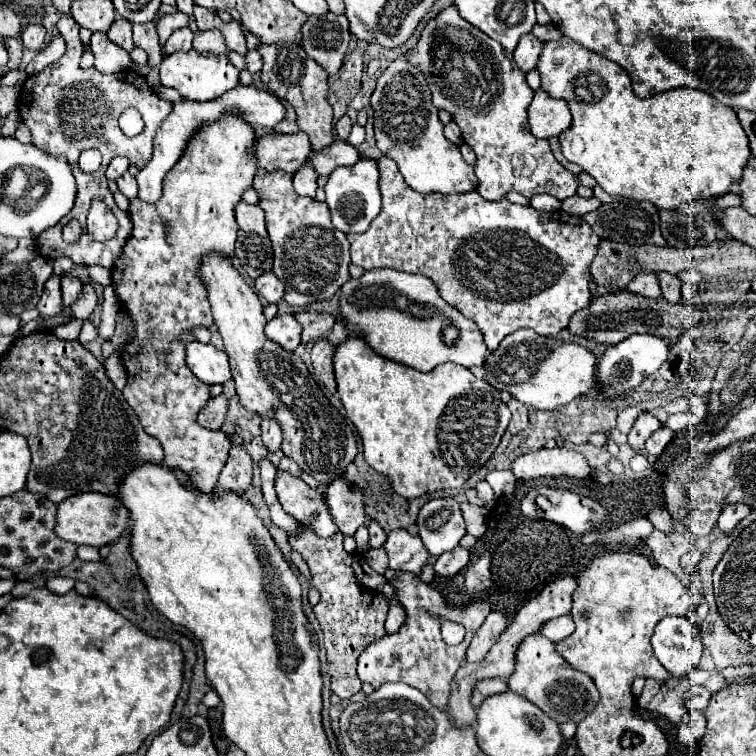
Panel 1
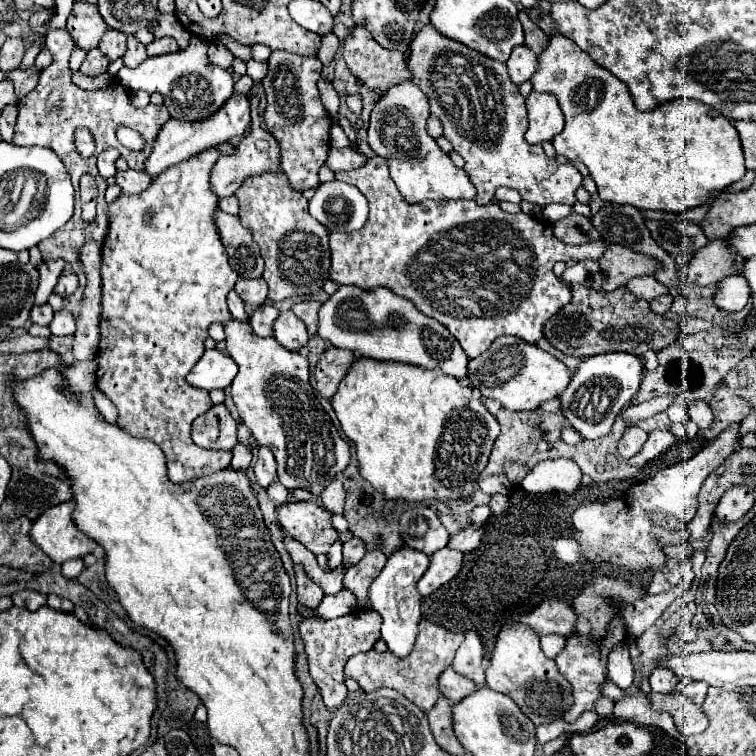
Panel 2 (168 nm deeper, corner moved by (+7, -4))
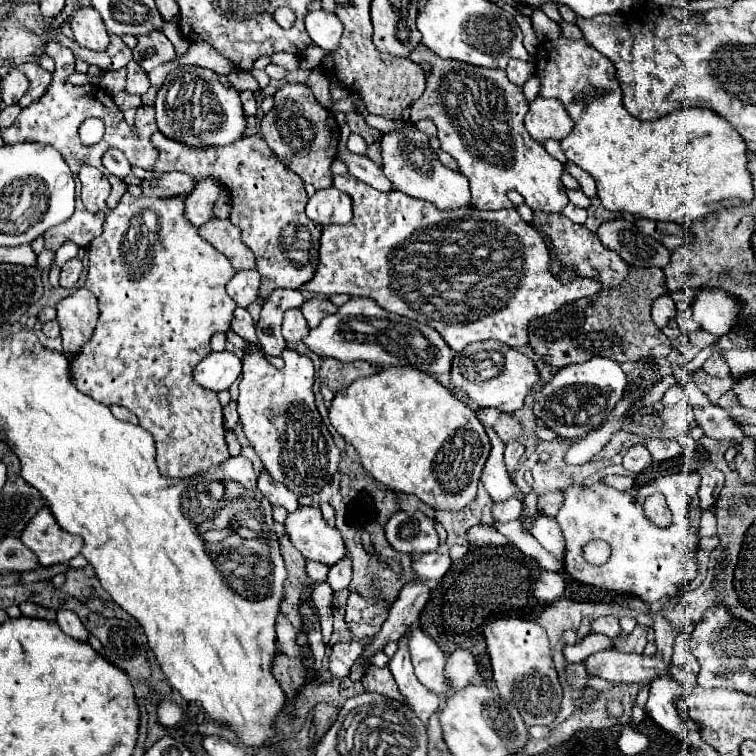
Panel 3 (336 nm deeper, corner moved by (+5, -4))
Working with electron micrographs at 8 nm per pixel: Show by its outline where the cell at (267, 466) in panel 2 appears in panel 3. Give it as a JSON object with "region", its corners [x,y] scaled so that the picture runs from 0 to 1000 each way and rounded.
{"region":[[[352,624],[344,627],[341,646],[362,669],[376,669],[381,677],[389,677],[394,672],[394,656],[389,656],[389,651],[384,651],[376,640],[362,638],[357,627]]]}

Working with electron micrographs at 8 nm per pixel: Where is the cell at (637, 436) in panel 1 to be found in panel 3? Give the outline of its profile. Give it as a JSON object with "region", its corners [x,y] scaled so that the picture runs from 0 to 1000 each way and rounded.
{"region":[[[844,587],[844,590],[836,590],[836,593],[828,598],[825,611],[823,611],[823,616],[825,616],[828,622],[839,624],[839,627],[847,627],[847,624],[854,622],[860,614],[862,614],[860,598],[857,598],[854,590],[847,590],[847,587]]]}

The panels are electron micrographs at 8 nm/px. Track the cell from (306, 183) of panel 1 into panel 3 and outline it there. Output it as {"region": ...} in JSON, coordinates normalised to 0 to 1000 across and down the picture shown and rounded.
{"region":[[[378,111],[362,124],[362,143],[347,156],[347,183],[389,230],[418,251],[439,246],[437,217],[447,201],[450,167],[437,146],[431,146],[405,111]]]}

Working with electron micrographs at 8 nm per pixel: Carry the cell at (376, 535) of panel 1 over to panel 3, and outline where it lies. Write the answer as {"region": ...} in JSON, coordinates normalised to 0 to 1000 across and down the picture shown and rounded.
{"region":[[[452,738],[447,746],[437,749],[434,754],[434,772],[437,778],[444,783],[444,780],[452,780],[463,772],[463,765],[466,765],[466,743],[463,738]]]}

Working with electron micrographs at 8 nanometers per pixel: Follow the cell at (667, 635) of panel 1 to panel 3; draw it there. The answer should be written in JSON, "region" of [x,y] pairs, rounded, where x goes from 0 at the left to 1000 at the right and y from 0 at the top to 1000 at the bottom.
{"region":[[[876,894],[865,899],[860,907],[854,942],[876,966],[897,974],[899,979],[907,979],[910,963],[894,939],[899,918],[902,918],[902,907],[886,894]]]}

